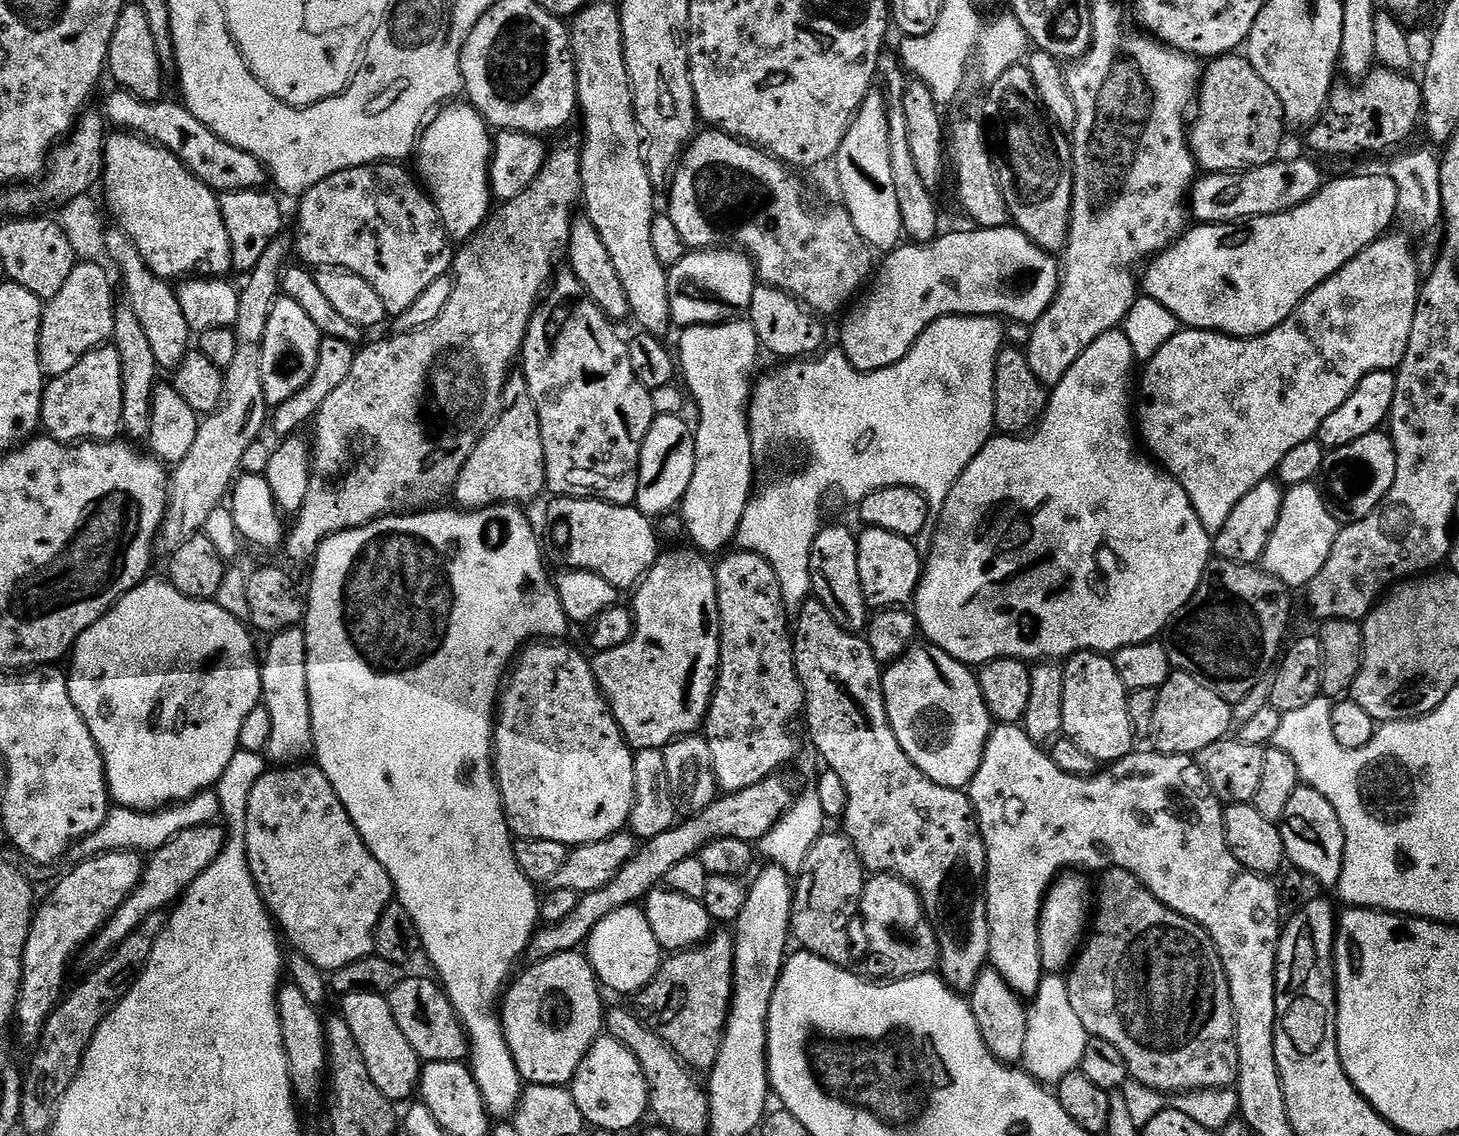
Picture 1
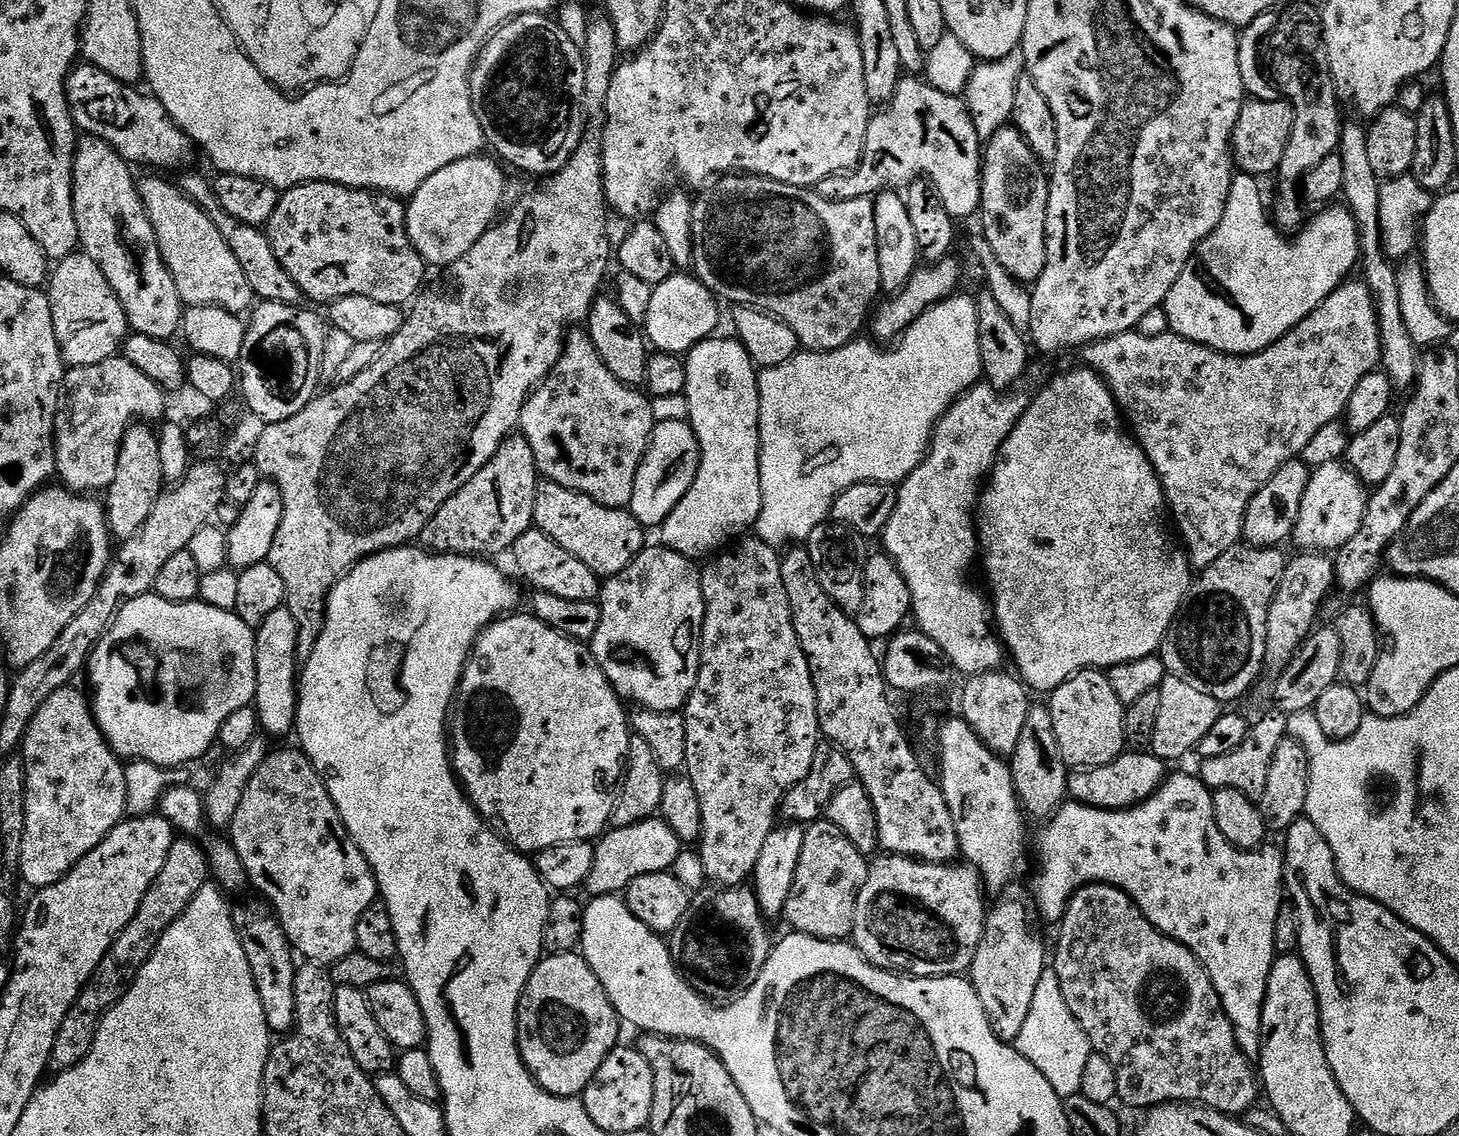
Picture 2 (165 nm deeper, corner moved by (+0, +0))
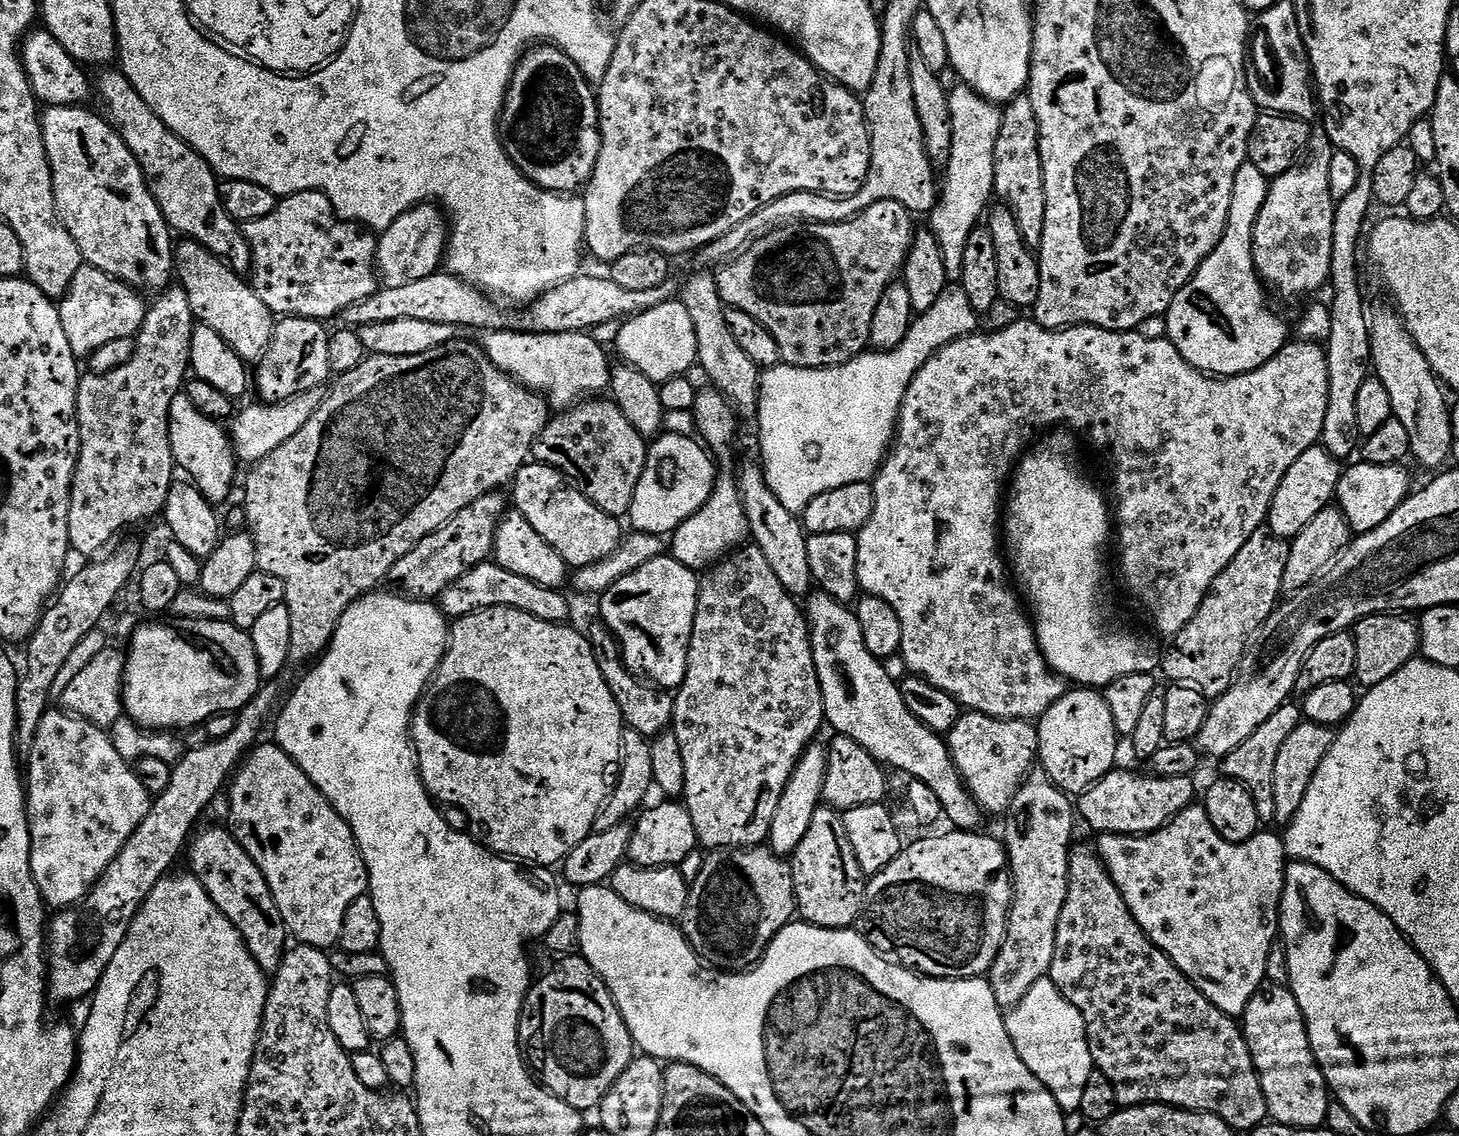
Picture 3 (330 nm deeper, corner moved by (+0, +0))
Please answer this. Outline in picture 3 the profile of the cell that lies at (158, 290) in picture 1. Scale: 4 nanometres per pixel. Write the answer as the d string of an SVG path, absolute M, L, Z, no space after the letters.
M48 106L40 118L60 220L66 230L70 230L70 238L78 242L78 250L87 263L137 290L163 293L174 280L174 233L164 221L162 210L150 194L126 142L122 142L103 115L95 116L90 109L88 106Z

